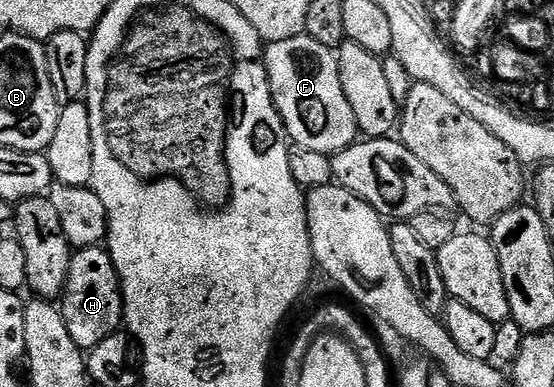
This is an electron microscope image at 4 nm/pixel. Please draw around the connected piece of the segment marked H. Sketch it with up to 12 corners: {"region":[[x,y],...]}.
{"region":[[104,247],[73,252],[62,294],[85,351],[117,332],[124,296]]}

